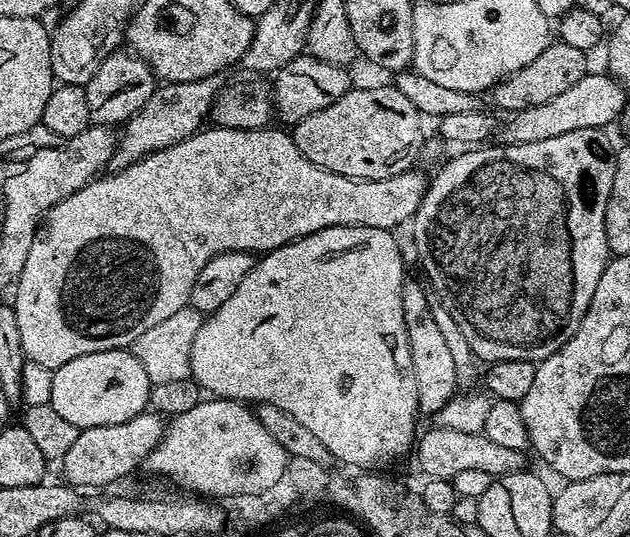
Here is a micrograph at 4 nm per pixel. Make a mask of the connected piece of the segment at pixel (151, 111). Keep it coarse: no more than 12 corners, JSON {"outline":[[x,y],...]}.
{"outline":[[219,75],[161,83],[119,129],[125,168],[201,131]]}

